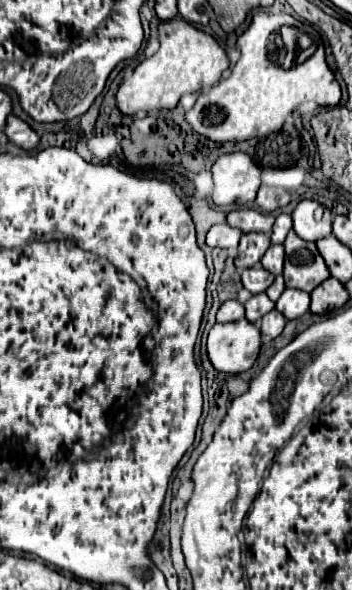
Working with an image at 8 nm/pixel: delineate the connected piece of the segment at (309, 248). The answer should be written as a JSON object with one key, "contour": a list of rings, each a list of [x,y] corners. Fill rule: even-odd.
{"contour":[[[291,230],[283,242],[285,246],[285,286],[311,292],[317,284],[329,278],[327,266],[317,252],[315,242],[301,240]]]}

